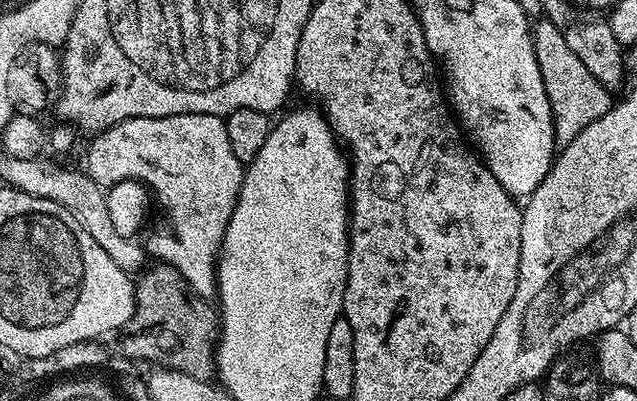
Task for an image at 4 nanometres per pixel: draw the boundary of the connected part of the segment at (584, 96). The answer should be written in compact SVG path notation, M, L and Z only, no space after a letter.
M538 18L533 21L534 49L536 50L536 62L540 66L540 74L544 78L544 90L548 94L548 102L552 106L552 118L554 119L555 145L565 146L584 130L596 118L604 118L612 107L611 89L606 88L592 73L584 67L584 62L572 54L572 46L568 46L565 31L549 18Z

